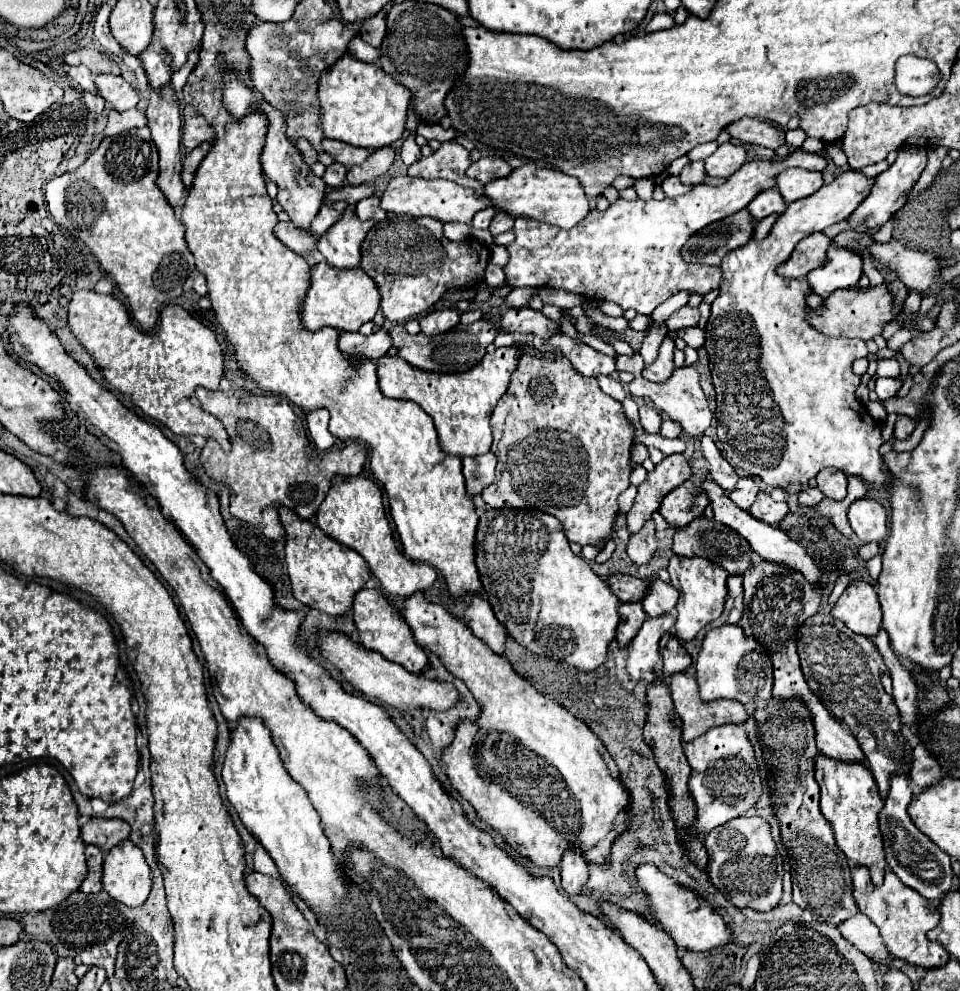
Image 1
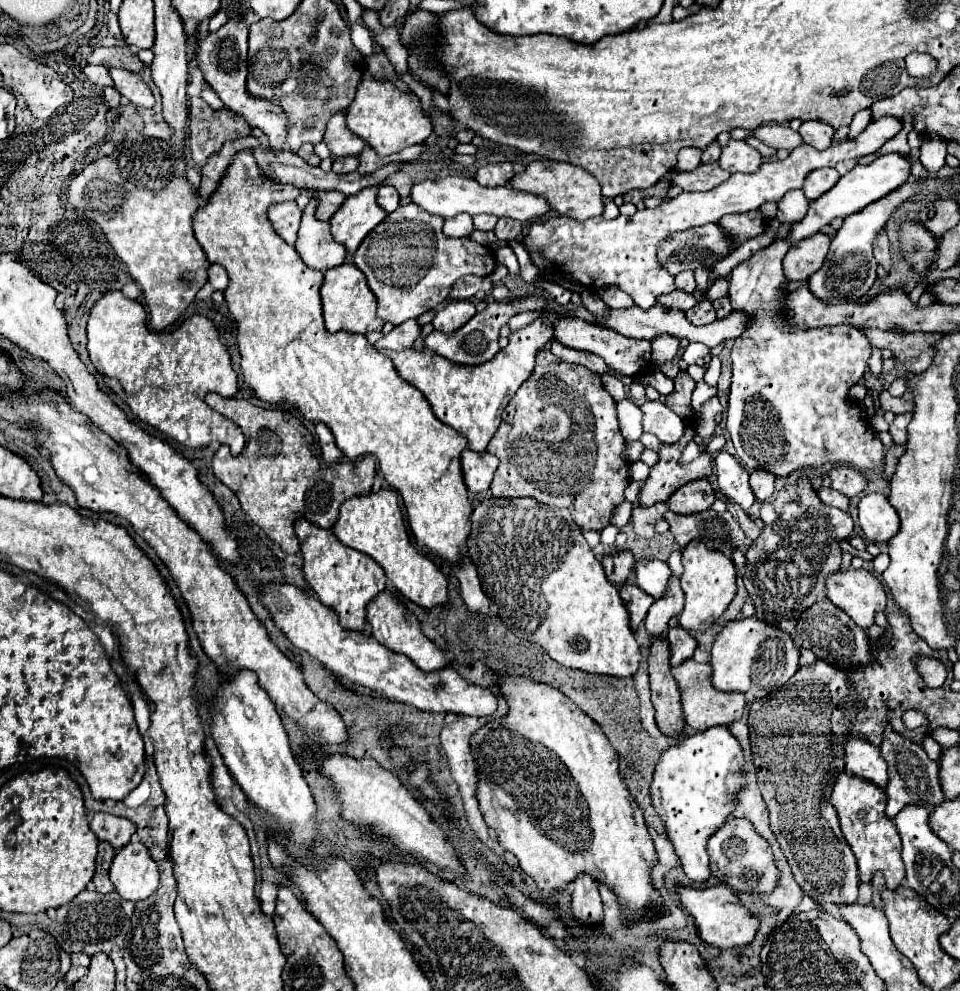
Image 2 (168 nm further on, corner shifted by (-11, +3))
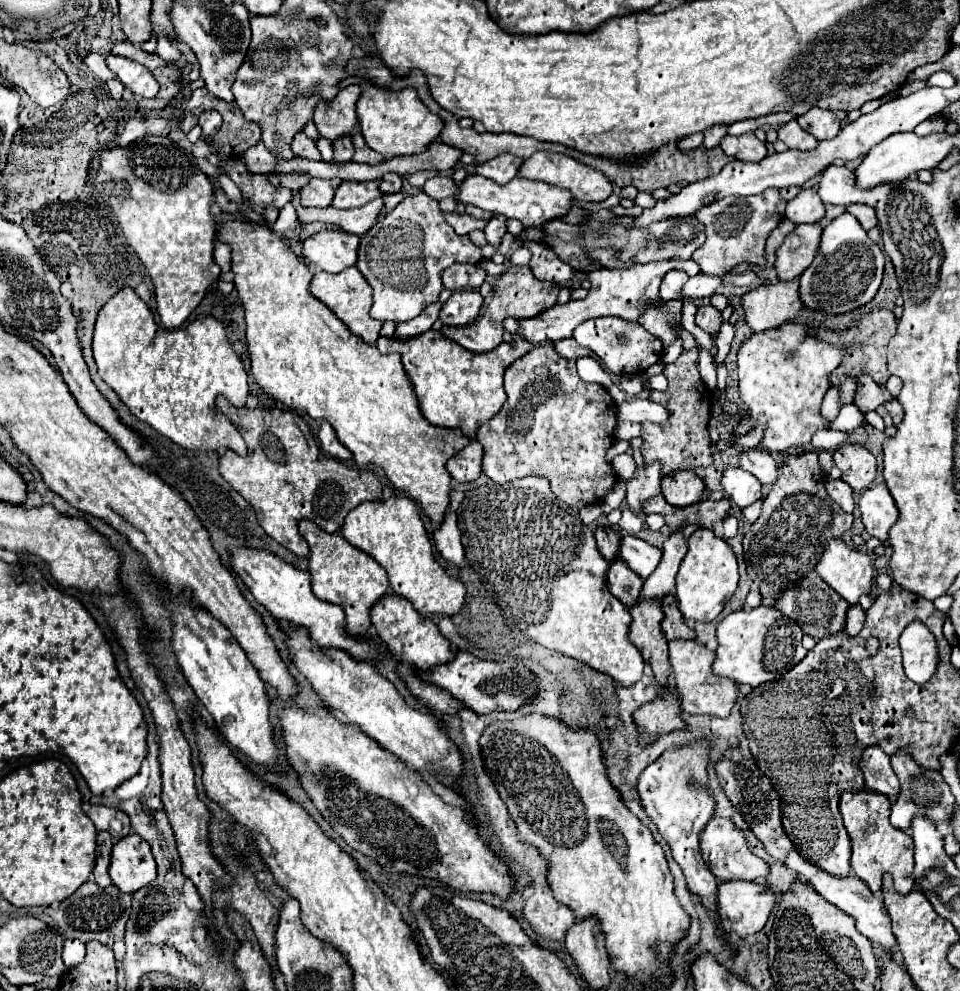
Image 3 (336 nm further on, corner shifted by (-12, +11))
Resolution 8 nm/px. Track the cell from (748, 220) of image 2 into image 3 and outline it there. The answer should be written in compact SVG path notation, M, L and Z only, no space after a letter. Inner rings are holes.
M764 190L756 196L730 196L720 198L712 206L698 210L696 218L706 228L706 242L692 254L692 260L700 266L704 274L724 276L742 262L756 264L758 270L766 270L764 246L770 232L784 218L786 200L778 190Z

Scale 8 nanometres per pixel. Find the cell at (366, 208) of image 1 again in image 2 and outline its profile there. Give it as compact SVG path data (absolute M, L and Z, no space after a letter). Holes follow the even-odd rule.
M379 186L379 194L377 194L377 204L391 214L397 206L399 206L399 194L393 186Z

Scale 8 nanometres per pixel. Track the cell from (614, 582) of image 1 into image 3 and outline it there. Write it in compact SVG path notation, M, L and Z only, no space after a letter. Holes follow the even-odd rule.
M610 526L598 528L596 530L596 542L598 542L598 550L602 552L602 556L608 562L612 562L618 554L618 548L620 548L620 532L616 532Z

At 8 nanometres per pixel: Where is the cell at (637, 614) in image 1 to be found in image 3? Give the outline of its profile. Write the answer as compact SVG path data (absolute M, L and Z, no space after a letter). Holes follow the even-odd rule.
M620 556L614 562L610 562L606 572L606 582L608 582L608 590L624 606L632 606L642 590L642 578L638 578L638 574L634 574L634 570L630 570Z

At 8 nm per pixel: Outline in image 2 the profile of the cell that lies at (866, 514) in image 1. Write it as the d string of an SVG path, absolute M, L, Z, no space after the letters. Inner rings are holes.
M867 494L859 502L859 524L867 542L881 544L897 534L899 516L883 494Z

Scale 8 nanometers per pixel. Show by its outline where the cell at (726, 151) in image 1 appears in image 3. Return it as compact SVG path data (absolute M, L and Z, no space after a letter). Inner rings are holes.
M748 132L742 136L726 134L722 138L720 146L728 156L734 156L734 158L744 160L744 162L758 162L766 156L766 144L760 142L754 132Z

